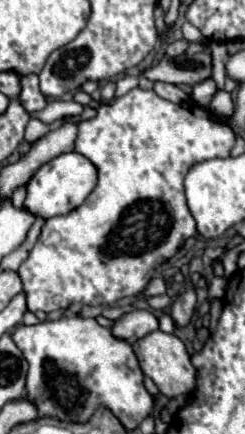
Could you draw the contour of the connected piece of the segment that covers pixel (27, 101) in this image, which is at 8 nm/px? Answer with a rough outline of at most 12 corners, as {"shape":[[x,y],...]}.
{"shape":[[23,76],[19,102],[27,112],[47,106],[37,76]]}

